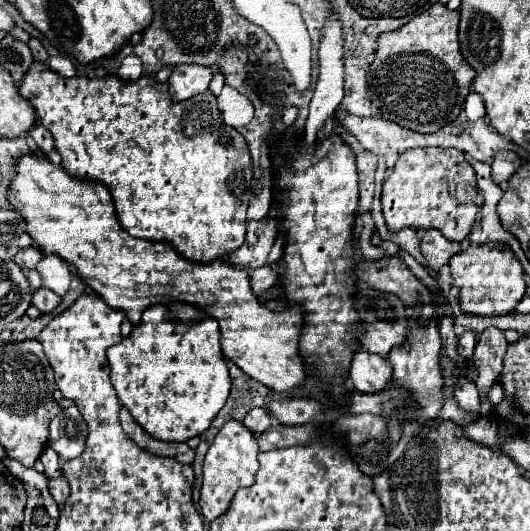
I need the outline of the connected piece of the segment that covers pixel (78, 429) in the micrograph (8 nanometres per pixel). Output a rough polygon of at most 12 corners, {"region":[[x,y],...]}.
{"region":[[77,406],[49,424],[49,446],[73,460],[85,450],[87,424]]}

